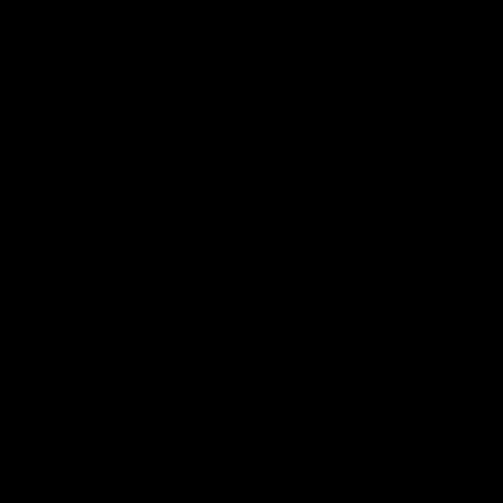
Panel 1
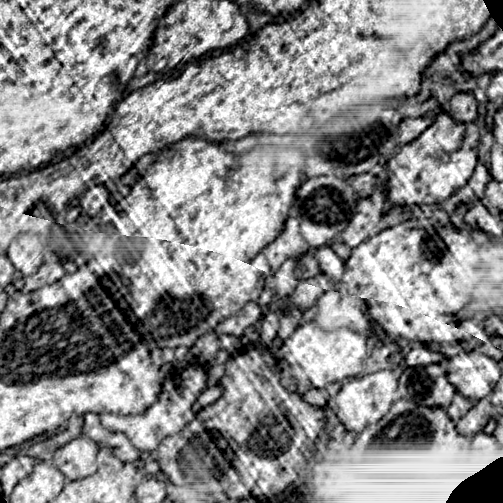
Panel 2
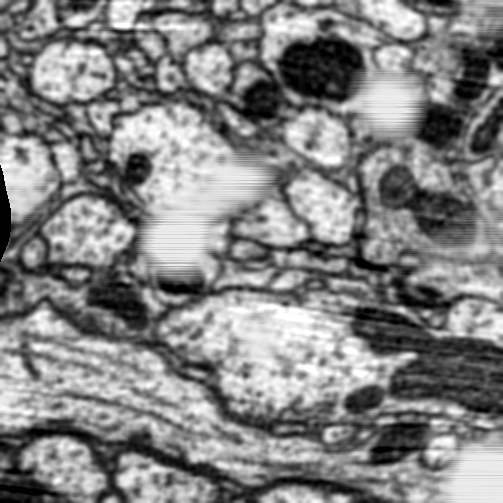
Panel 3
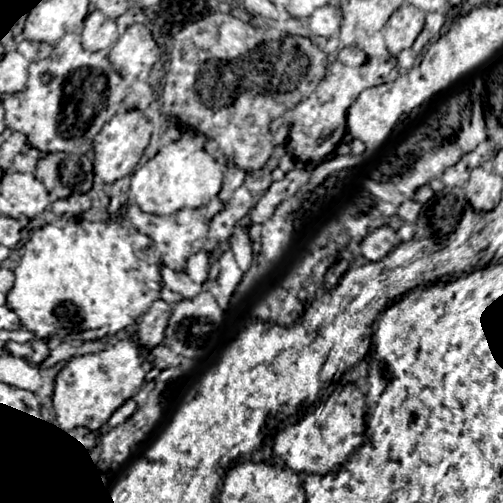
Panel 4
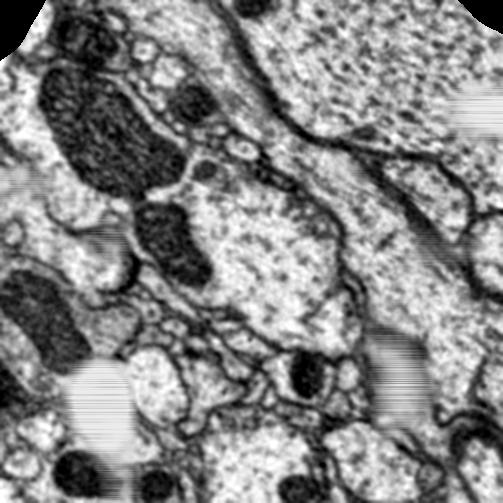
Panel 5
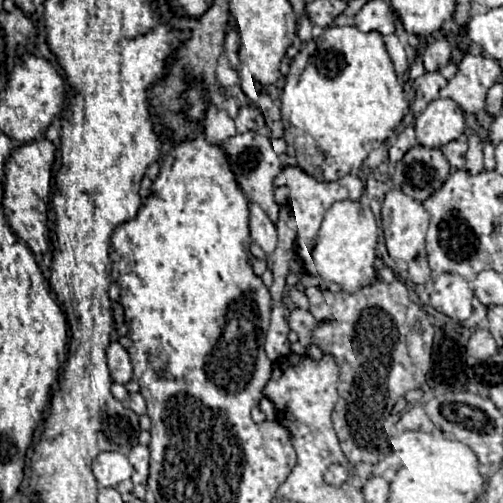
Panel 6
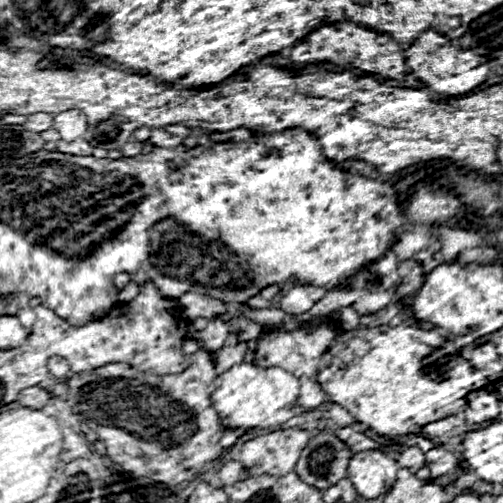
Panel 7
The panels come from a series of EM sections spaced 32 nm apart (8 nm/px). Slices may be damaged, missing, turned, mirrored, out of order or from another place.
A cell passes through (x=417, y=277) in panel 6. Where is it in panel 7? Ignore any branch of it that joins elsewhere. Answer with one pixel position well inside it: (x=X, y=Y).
(x=233, y=472)

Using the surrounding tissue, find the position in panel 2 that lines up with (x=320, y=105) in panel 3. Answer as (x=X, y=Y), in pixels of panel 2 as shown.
(x=381, y=421)

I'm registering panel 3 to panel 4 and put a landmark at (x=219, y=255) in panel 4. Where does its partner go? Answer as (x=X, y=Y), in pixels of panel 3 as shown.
(x=273, y=264)

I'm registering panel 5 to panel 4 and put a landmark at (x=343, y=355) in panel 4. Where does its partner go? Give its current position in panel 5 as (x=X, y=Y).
(x=356, y=173)

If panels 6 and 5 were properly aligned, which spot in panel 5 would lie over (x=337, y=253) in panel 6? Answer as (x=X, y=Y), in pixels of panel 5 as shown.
(x=150, y=373)

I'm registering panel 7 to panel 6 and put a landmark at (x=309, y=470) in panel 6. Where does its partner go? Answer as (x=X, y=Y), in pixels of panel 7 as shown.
(x=64, y=339)

